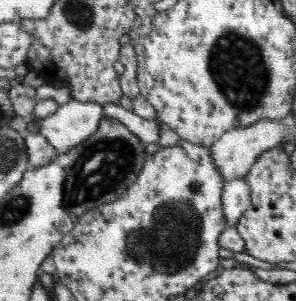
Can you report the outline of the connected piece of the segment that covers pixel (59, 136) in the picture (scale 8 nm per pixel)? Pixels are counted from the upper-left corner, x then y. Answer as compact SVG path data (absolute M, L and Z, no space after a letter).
M72 98L59 106L57 112L40 120L38 133L64 154L87 140L98 129L103 117L103 105Z

